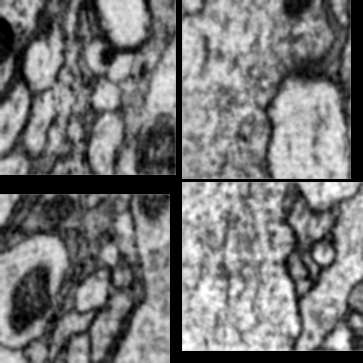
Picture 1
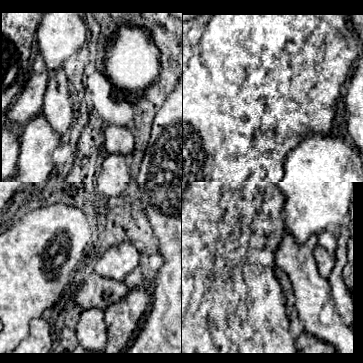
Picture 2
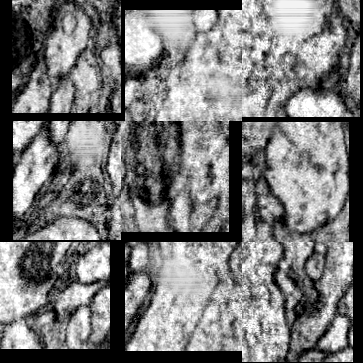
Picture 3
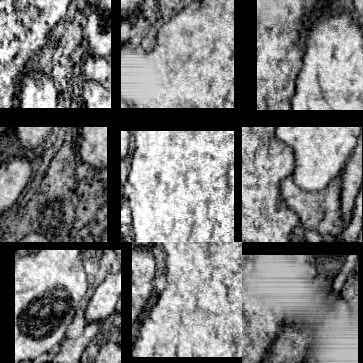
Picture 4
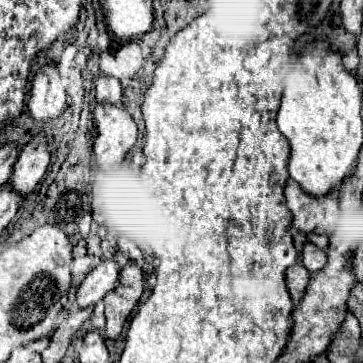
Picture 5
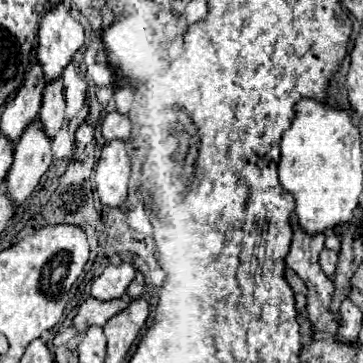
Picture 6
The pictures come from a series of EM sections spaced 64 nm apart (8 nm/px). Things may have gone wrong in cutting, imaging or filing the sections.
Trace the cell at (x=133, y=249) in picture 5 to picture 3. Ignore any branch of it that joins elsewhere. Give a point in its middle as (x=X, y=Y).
(x=139, y=258)

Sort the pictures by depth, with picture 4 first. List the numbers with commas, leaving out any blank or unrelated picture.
4, 5, 1, 3, 6, 2

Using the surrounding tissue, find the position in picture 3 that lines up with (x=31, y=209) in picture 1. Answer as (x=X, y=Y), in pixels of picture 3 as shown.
(x=56, y=194)

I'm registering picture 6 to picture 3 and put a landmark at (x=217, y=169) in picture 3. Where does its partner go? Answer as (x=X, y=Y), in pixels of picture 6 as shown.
(x=230, y=174)

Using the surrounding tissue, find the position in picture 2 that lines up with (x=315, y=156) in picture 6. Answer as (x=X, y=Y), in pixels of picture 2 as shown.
(x=317, y=176)

